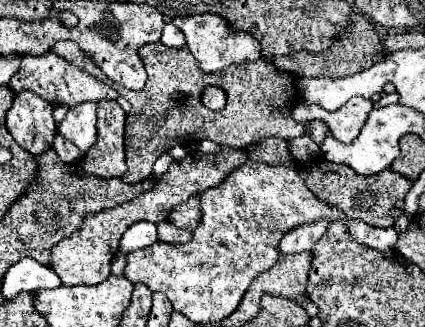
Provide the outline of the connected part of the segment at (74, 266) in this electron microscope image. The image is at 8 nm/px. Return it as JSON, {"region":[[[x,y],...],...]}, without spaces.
{"region":[[[222,147],[222,151],[218,155],[204,155],[200,151],[190,151],[186,155],[186,159],[174,161],[162,177],[156,177],[154,189],[150,189],[150,191],[138,195],[136,199],[126,201],[114,209],[88,215],[88,219],[84,219],[80,229],[76,229],[70,237],[58,241],[52,247],[50,267],[56,271],[56,275],[62,279],[64,285],[98,285],[98,283],[102,283],[104,279],[110,277],[112,257],[118,253],[120,239],[130,225],[134,225],[138,221],[150,221],[150,223],[164,221],[168,217],[168,213],[174,209],[174,205],[186,201],[194,193],[202,193],[210,187],[216,187],[232,171],[242,167],[242,163],[246,163],[246,161],[248,161],[248,153],[242,149]]]}

